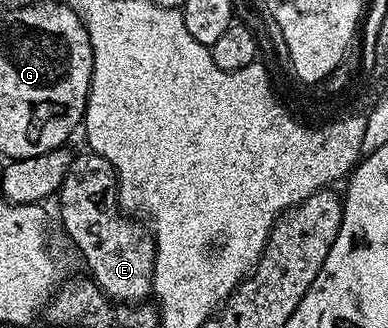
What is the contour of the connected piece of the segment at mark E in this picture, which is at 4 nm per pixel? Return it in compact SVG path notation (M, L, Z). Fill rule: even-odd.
M83 151L72 160L59 188L59 217L72 243L83 252L83 261L91 272L90 280L112 302L135 307L146 302L155 287L155 238L138 220L121 212L116 185L109 159Z

